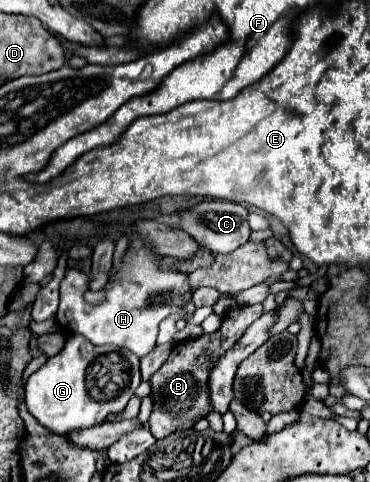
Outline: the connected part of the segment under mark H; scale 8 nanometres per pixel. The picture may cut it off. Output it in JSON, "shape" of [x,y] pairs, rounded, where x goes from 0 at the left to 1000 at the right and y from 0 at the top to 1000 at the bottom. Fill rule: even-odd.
{"shape":[[[362,502],[335,527],[330,560],[314,564],[308,581],[286,589],[286,627],[243,635],[227,627],[222,610],[238,602],[238,573],[211,560],[178,560],[178,573],[162,589],[162,639],[151,647],[151,668],[168,685],[200,689],[243,705],[254,718],[308,714],[346,722],[373,743],[389,743],[422,722],[427,672],[476,639],[503,631],[503,618],[519,618],[519,602],[503,589],[503,568],[432,560],[422,531],[400,510]]]}

